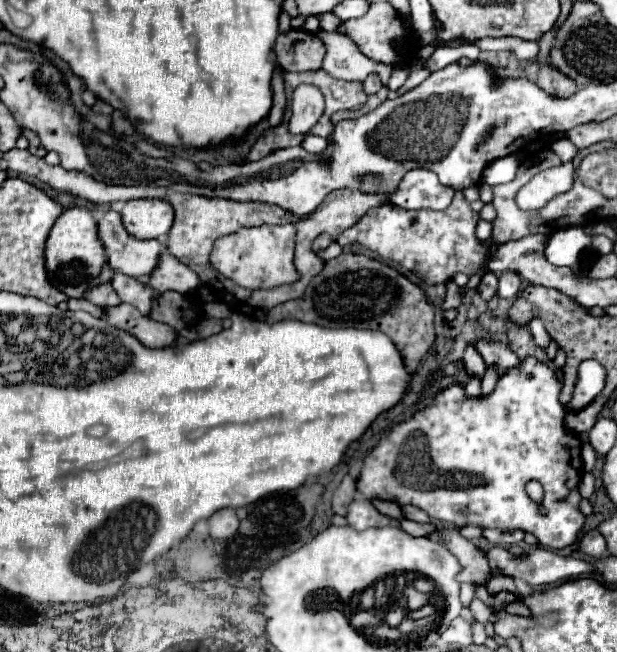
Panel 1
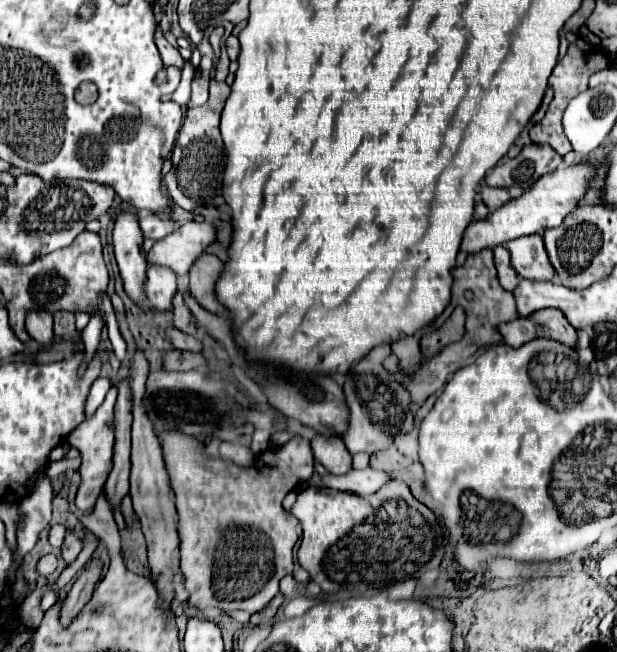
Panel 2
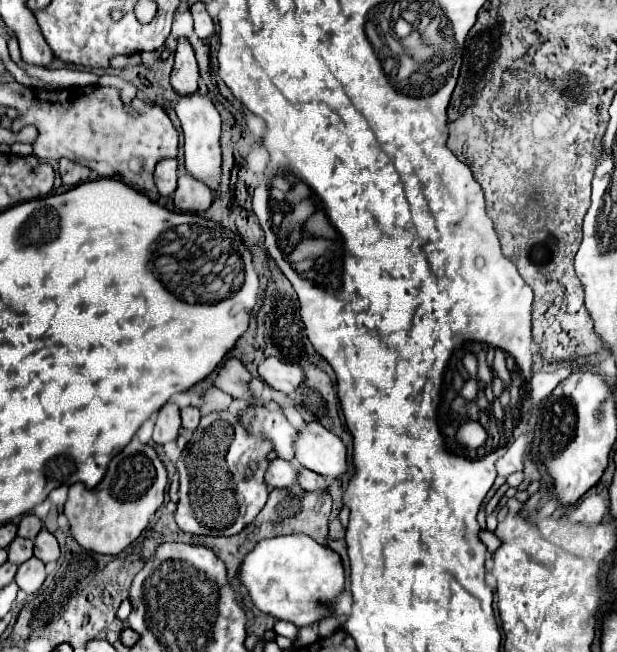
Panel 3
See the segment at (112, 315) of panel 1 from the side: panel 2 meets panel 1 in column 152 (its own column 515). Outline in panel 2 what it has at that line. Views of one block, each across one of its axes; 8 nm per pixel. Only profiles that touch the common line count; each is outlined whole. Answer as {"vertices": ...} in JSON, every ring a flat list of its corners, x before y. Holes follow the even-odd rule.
{"vertices":[[544,308,526,318,504,322,498,326,498,332,504,336,506,344,514,348,536,338,550,338,576,350,576,340,578,340,576,330,556,308]]}

